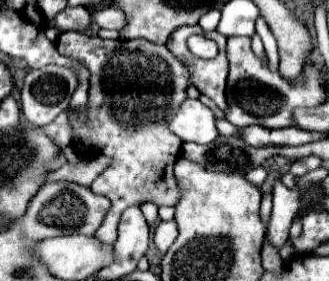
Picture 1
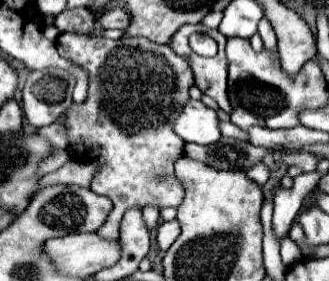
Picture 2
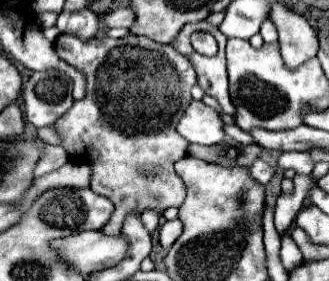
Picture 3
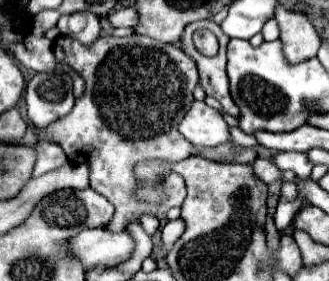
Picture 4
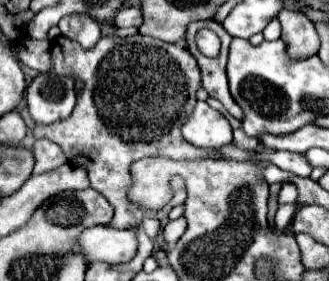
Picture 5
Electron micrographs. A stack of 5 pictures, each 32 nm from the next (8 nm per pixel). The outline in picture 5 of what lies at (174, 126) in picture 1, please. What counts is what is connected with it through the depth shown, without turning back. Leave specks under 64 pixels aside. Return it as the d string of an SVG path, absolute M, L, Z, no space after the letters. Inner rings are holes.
M198 102L182 126L182 136L196 148L222 148L232 144L232 126L218 110Z

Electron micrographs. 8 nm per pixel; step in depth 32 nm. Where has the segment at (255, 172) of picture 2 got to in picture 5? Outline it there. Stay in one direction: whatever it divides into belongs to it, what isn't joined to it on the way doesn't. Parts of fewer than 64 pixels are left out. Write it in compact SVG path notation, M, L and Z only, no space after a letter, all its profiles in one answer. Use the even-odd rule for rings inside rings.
M260 162L260 166L262 166L264 178L266 178L266 182L268 182L268 184L274 184L274 182L284 182L284 180L288 180L288 174L286 174L286 172L282 172L280 168L276 168L274 164L264 164L264 162Z

